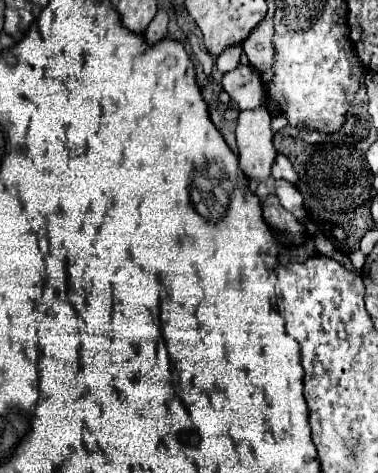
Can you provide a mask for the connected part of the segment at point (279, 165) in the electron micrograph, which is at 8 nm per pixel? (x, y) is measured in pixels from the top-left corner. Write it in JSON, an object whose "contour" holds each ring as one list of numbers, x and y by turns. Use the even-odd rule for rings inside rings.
{"contour":[[277,155,275,163,273,163,273,177,275,179,287,179,291,183,299,181,299,175,293,169,293,163,285,157,285,155]]}

